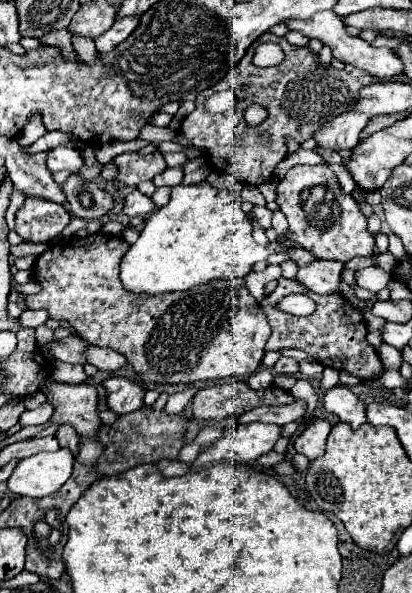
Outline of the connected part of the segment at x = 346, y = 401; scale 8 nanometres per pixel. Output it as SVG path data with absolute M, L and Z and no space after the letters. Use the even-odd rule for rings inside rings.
M336 385L332 387L326 395L324 395L324 407L338 415L340 421L346 421L350 423L352 429L358 429L360 425L366 423L366 405L358 399L358 395L354 395L348 387L342 387L342 385Z

